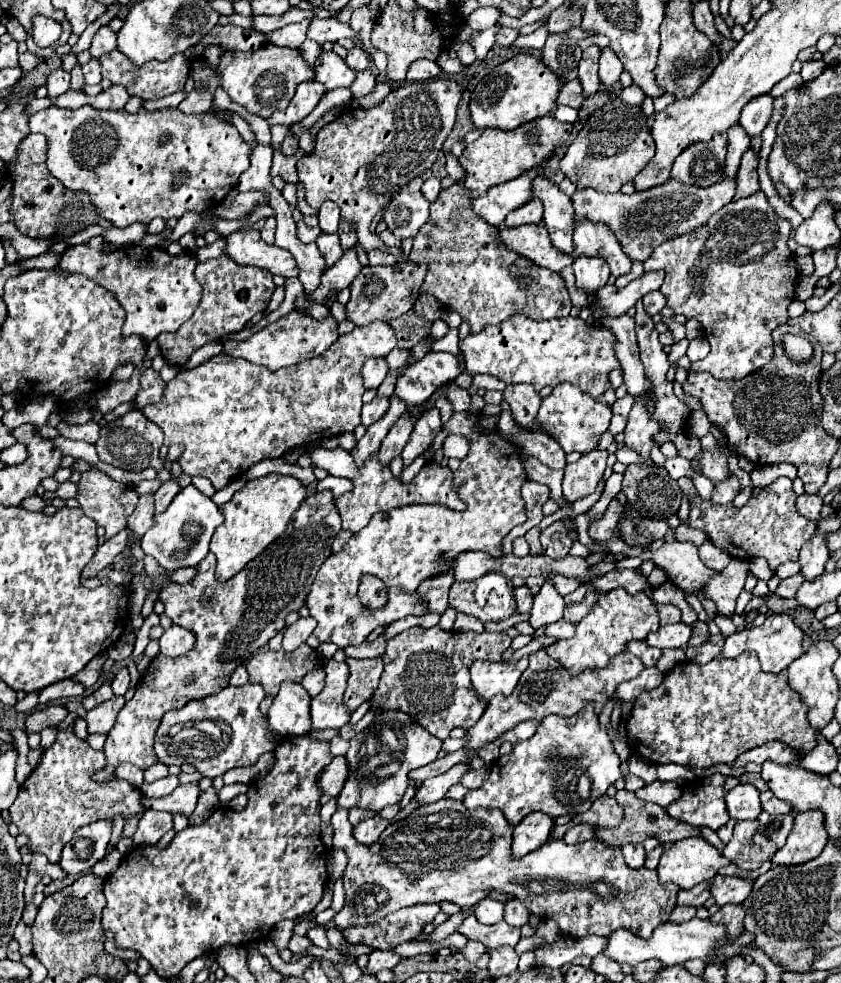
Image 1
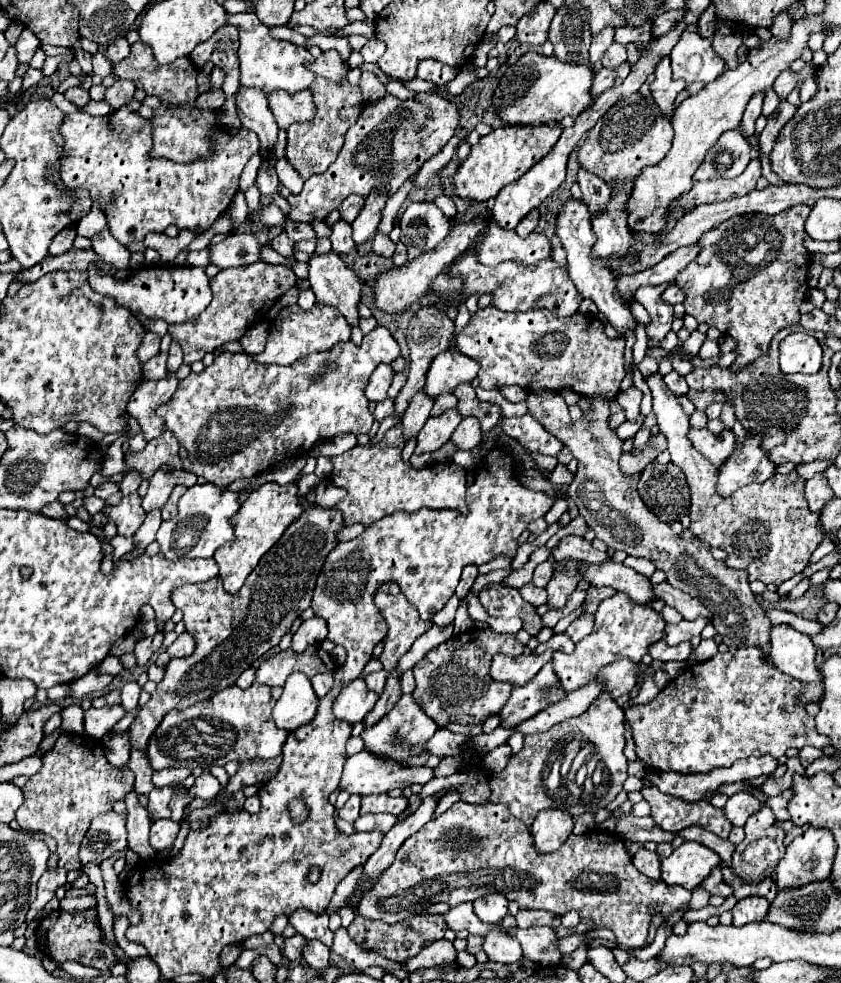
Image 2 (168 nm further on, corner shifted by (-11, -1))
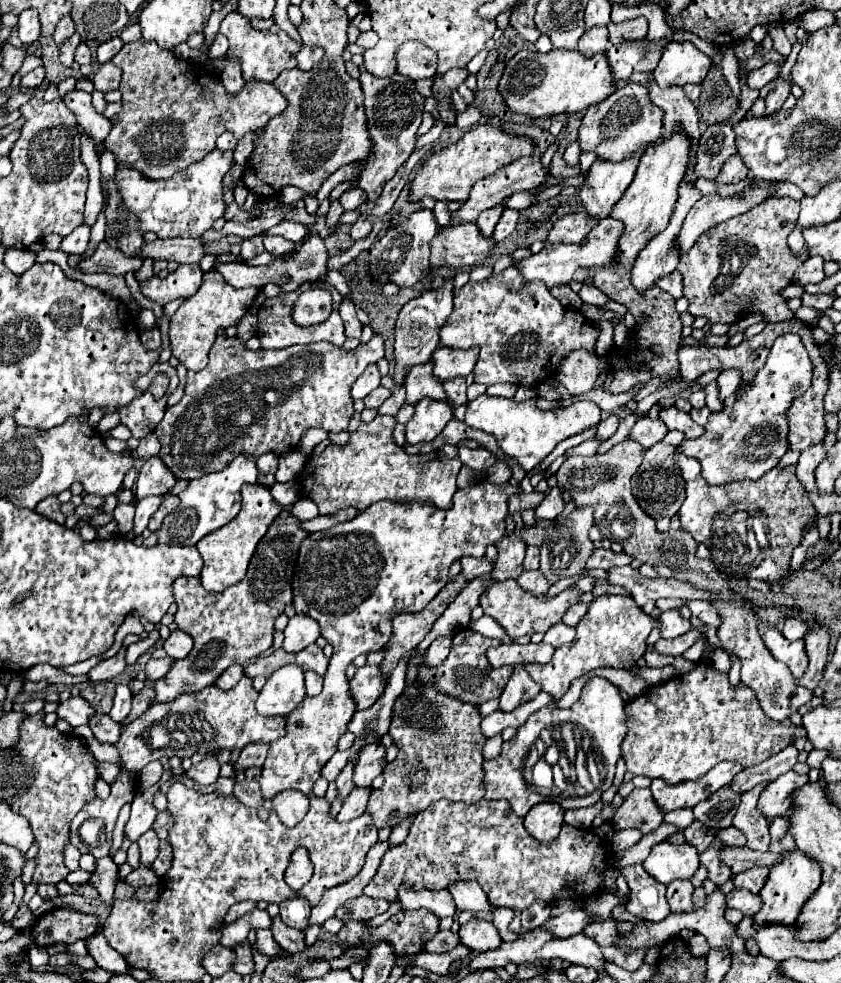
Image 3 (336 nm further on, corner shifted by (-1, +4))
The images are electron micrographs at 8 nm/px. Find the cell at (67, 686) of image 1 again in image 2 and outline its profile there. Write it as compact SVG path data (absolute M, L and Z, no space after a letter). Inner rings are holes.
M93 669L89 675L81 677L79 681L73 681L71 691L73 691L75 699L83 699L87 693L95 693L95 691L105 689L111 681L113 681L113 675L103 675L97 669Z

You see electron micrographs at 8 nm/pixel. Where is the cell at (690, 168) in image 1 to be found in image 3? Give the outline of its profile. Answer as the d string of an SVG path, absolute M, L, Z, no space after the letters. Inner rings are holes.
M713 124L701 134L695 156L695 172L699 178L715 180L729 156L737 154L733 128L729 124Z

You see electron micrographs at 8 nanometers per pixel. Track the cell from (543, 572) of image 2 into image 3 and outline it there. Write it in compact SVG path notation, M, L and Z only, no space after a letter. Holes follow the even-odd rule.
M527 546L527 556L523 562L525 570L539 570L539 548Z

